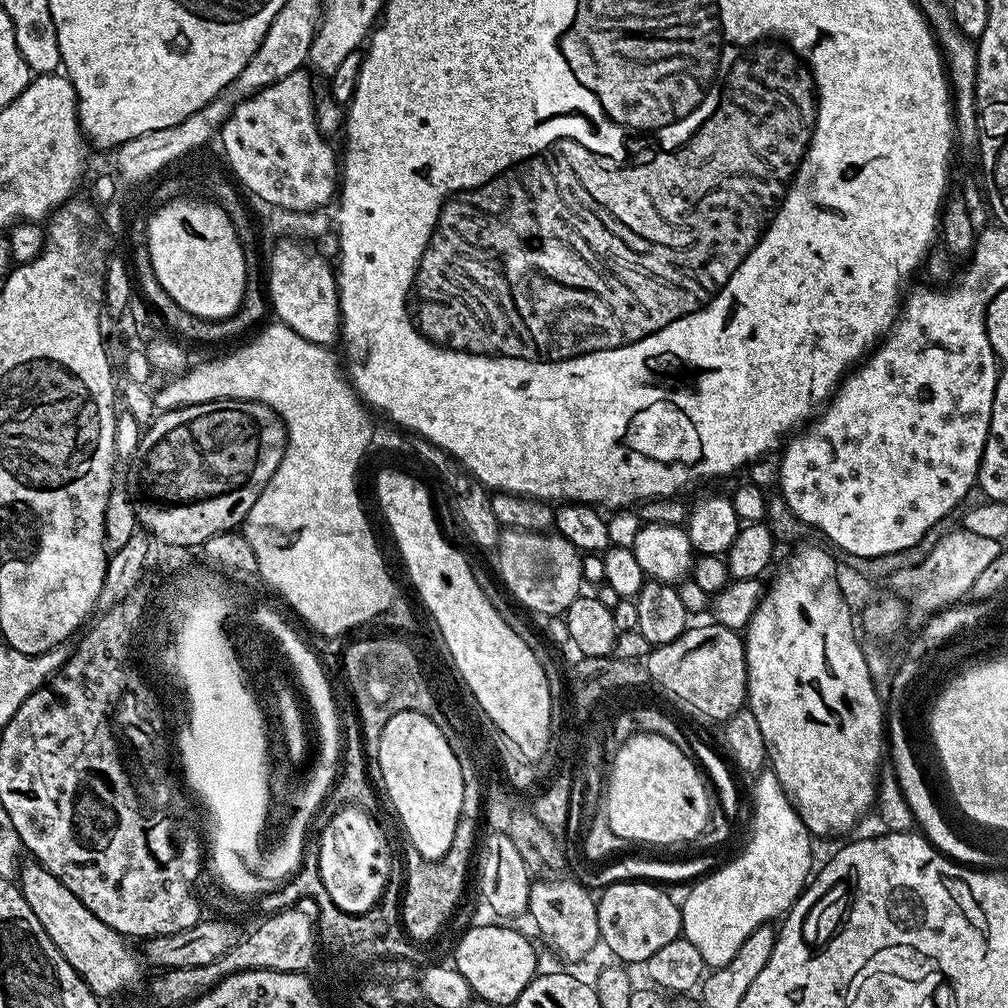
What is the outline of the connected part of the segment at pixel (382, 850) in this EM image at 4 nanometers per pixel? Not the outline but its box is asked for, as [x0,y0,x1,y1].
[316,805,392,916]

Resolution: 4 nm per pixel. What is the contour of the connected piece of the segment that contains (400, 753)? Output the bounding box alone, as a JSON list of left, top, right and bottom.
[374,714,466,862]

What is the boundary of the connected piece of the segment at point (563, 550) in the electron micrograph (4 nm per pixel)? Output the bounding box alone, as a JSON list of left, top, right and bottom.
[499,528,582,618]

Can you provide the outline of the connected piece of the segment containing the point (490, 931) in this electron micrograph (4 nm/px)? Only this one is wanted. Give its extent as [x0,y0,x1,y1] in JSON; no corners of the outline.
[454,924,537,1006]

